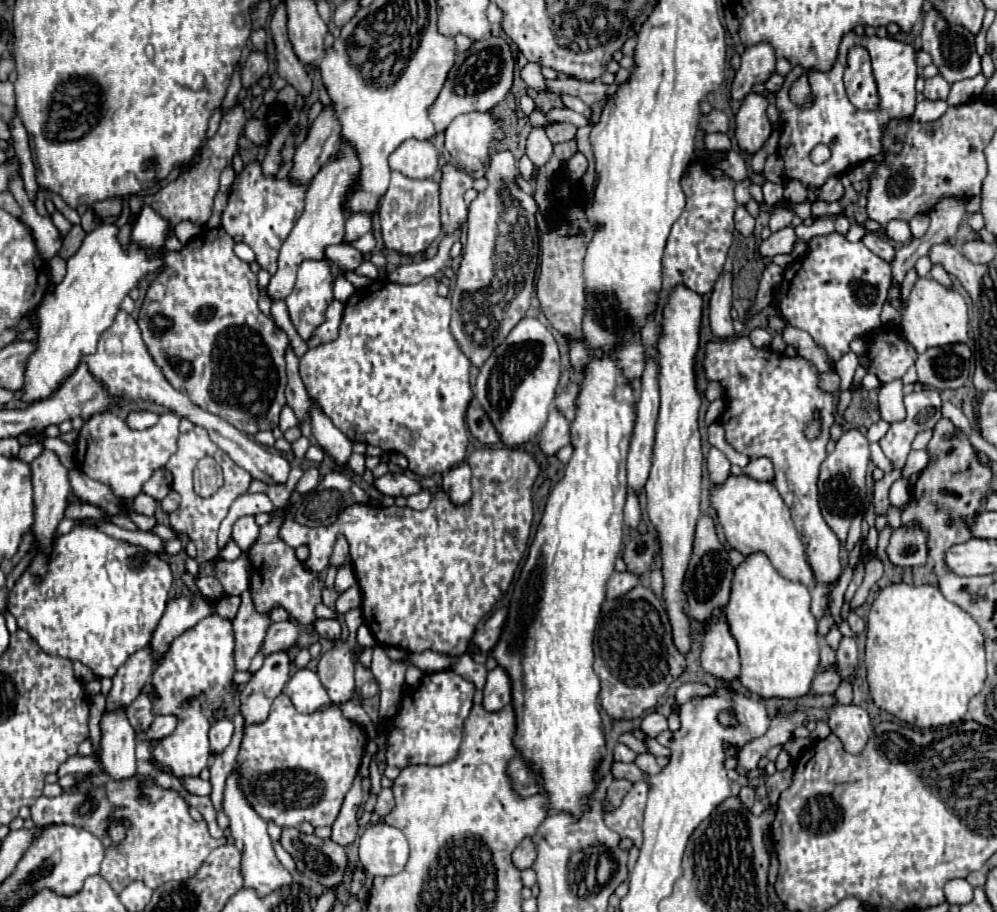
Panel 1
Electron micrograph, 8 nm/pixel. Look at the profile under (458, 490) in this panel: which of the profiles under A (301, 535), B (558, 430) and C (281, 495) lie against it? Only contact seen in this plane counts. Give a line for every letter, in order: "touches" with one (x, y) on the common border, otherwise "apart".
A: touches (470, 487)
B: apart
C: apart

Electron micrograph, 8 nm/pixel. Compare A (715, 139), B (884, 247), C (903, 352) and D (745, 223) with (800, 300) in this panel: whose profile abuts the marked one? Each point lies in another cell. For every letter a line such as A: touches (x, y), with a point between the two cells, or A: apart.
A: apart
B: touches (873, 252)
C: touches (874, 331)
D: apart

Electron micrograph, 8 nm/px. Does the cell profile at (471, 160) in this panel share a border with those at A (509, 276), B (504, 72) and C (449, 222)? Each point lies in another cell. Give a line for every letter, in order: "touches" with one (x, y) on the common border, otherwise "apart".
A: touches (489, 157)
B: touches (462, 114)
C: touches (460, 168)

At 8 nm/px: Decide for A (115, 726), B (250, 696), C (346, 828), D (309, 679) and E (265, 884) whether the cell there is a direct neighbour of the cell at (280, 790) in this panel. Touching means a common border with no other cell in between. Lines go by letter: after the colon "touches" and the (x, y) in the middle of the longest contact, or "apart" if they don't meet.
A: apart
B: touches (268, 712)
C: touches (344, 798)
D: touches (297, 709)
E: touches (246, 796)

